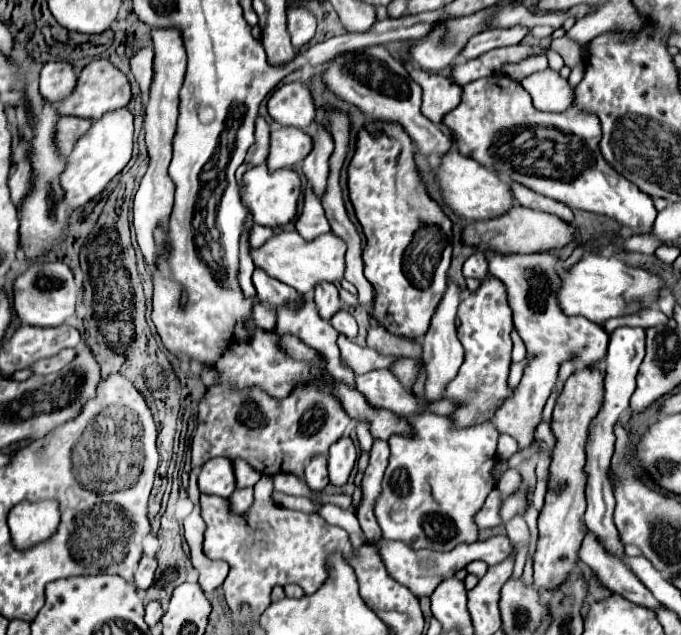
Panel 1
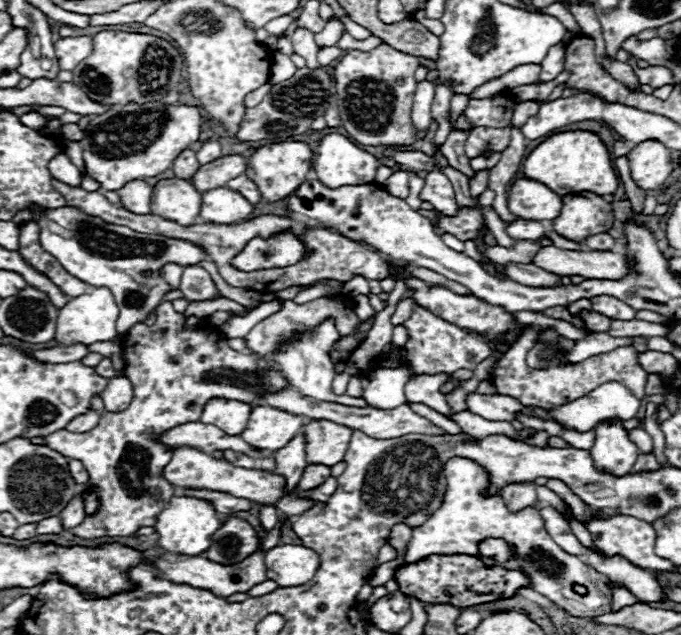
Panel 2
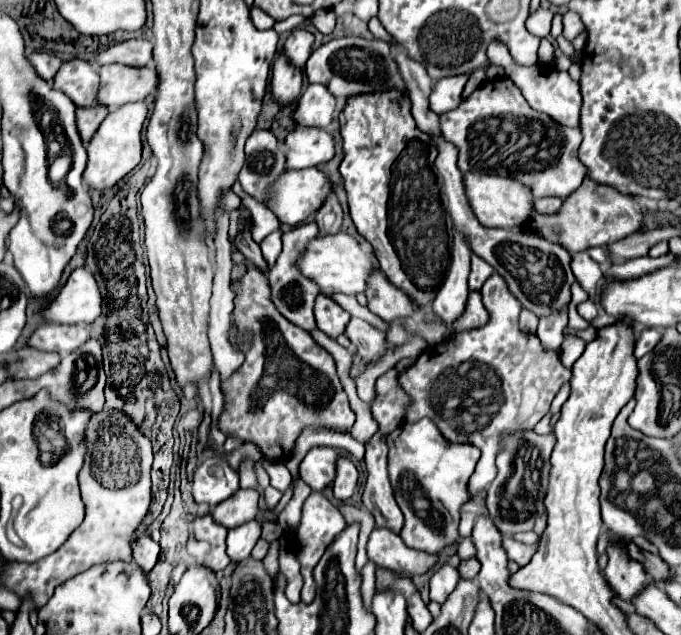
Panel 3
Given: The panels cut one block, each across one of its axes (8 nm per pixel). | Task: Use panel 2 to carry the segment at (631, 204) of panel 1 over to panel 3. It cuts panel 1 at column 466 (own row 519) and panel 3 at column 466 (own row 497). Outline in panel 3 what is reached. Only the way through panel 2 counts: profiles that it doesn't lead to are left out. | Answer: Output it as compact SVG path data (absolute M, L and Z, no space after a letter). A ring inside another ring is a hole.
M506 76L484 82L456 110L442 114L440 124L444 140L460 152L458 168L462 172L514 176L534 188L536 198L566 198L586 176L586 168L578 160L580 130L560 126L550 116L532 110L520 88Z

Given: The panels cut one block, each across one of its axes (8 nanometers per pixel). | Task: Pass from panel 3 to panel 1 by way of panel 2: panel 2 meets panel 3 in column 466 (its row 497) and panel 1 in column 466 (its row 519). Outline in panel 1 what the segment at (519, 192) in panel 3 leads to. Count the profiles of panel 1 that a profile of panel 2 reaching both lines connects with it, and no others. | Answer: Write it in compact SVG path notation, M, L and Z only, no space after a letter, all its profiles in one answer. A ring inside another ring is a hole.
M450 150L446 156L442 156L440 166L434 170L436 182L440 184L440 192L444 196L444 202L462 218L466 220L490 220L506 214L514 206L512 188L502 182L492 170L484 168L482 164L460 156L458 150Z

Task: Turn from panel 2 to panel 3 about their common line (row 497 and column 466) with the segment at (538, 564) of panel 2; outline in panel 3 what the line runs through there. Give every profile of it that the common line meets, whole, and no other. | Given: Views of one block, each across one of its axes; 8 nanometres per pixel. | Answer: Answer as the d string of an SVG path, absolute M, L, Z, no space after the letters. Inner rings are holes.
M418 420L414 424L402 424L394 432L386 436L388 442L388 472L390 482L394 488L394 496L398 506L404 512L404 526L400 532L401 538L407 546L414 550L424 550L428 554L436 554L448 544L458 540L458 520L460 520L460 506L470 500L468 494L468 478L472 476L476 462L480 458L480 450L470 444L450 444L438 432L432 420Z

